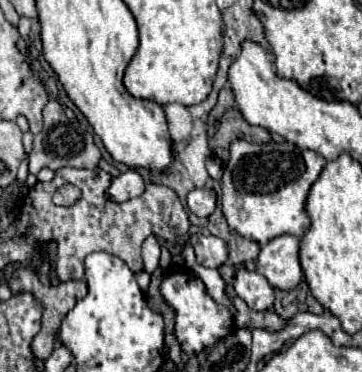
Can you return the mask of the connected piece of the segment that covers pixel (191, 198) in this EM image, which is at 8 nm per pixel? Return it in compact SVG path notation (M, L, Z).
M195 188L187 194L187 206L199 218L207 218L215 210L215 202L217 202L217 196L209 188Z

